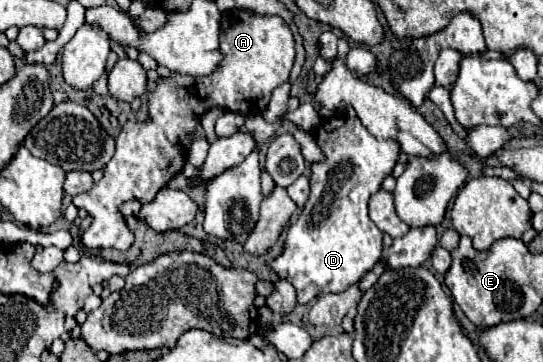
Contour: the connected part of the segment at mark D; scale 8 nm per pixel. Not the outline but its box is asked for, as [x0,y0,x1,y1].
[271,120,399,304]

